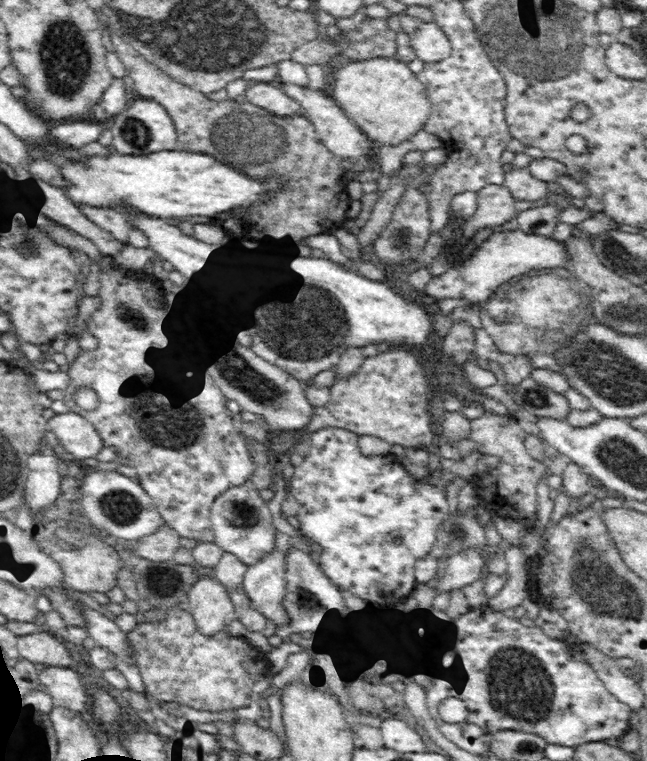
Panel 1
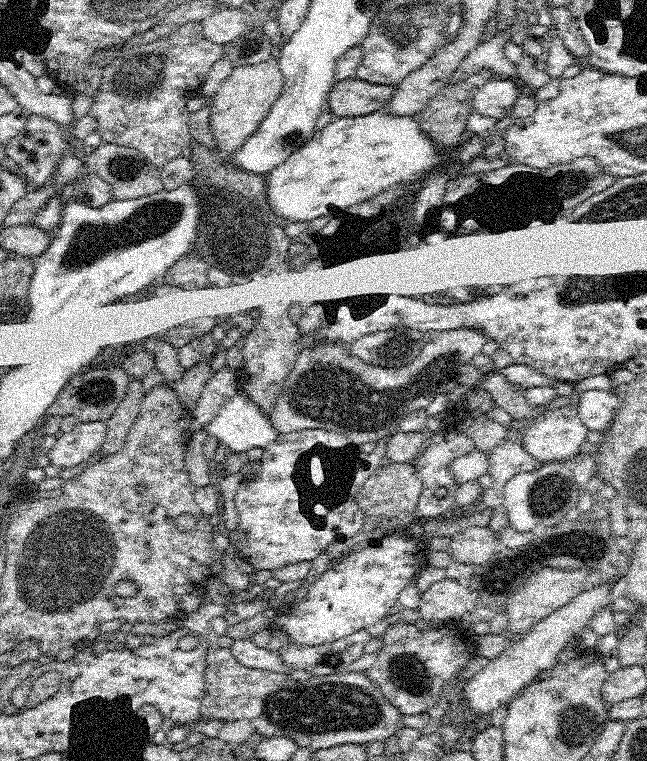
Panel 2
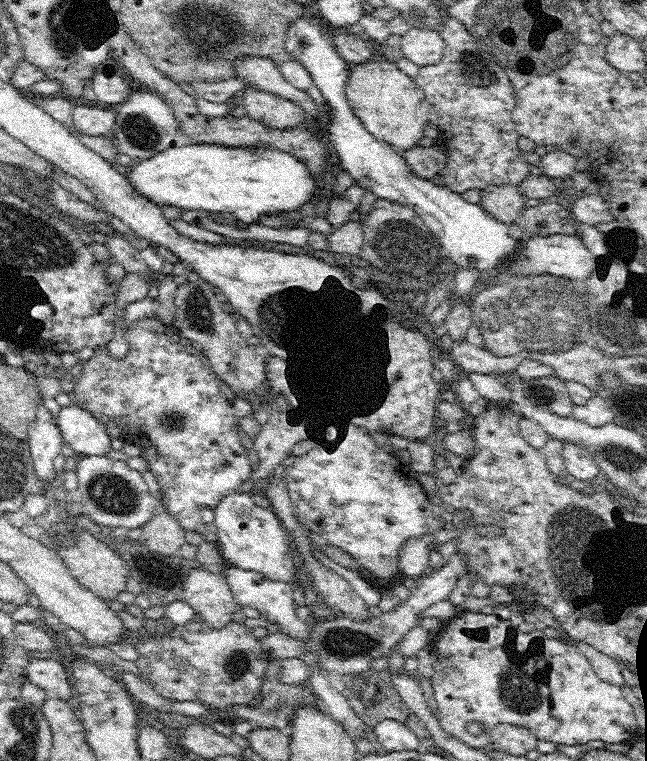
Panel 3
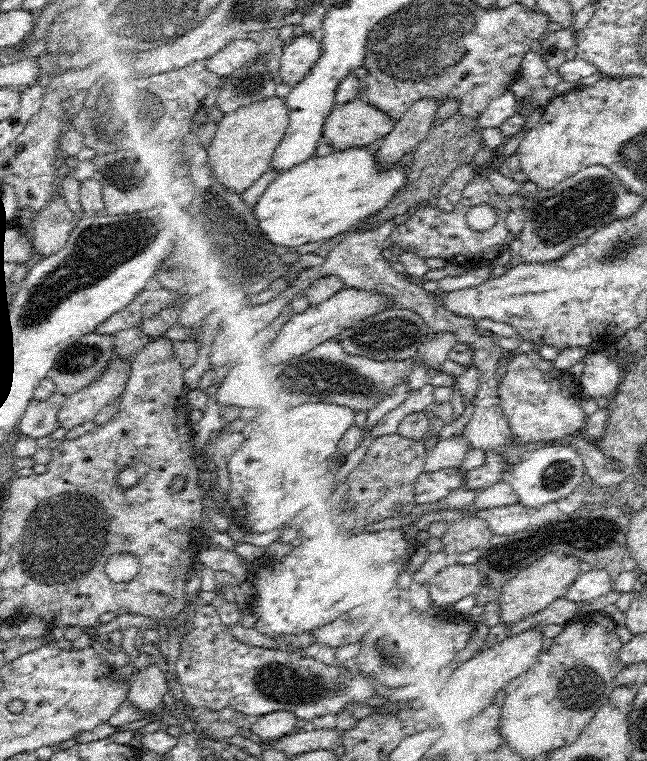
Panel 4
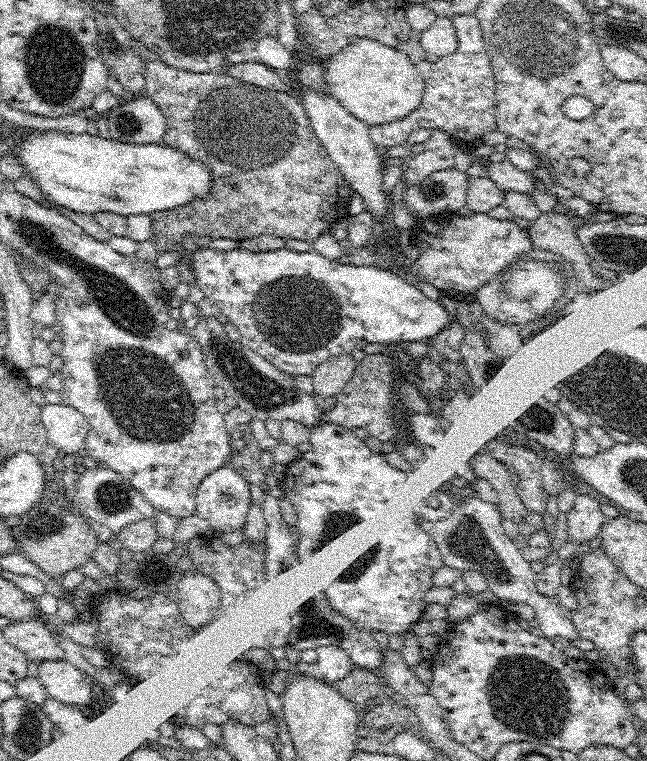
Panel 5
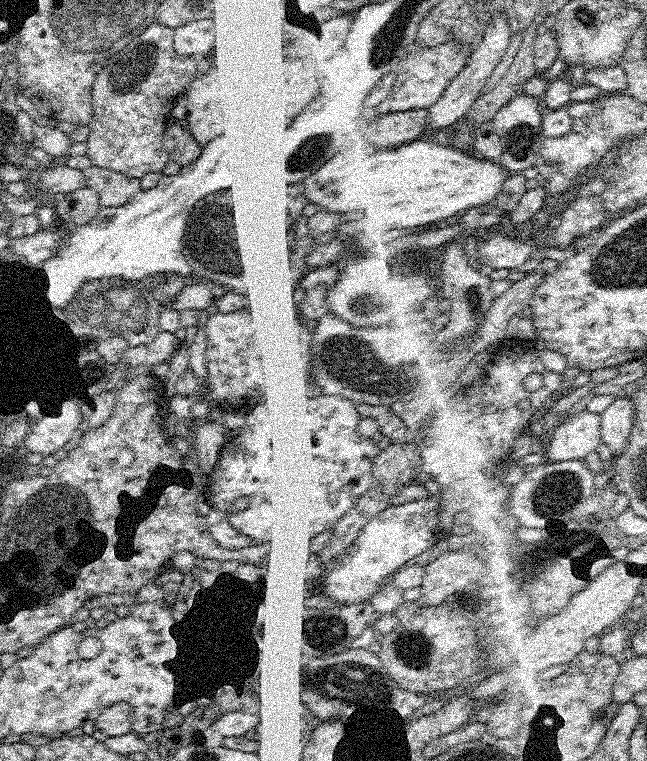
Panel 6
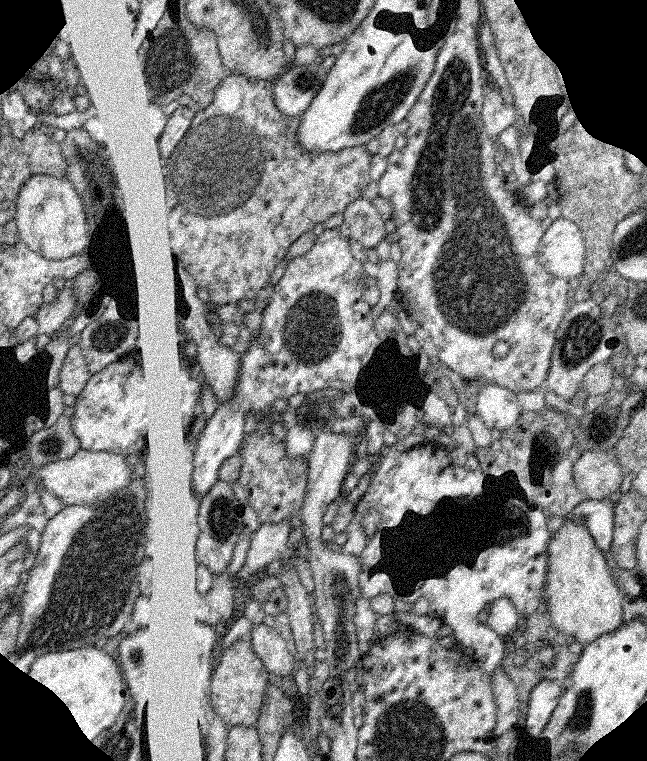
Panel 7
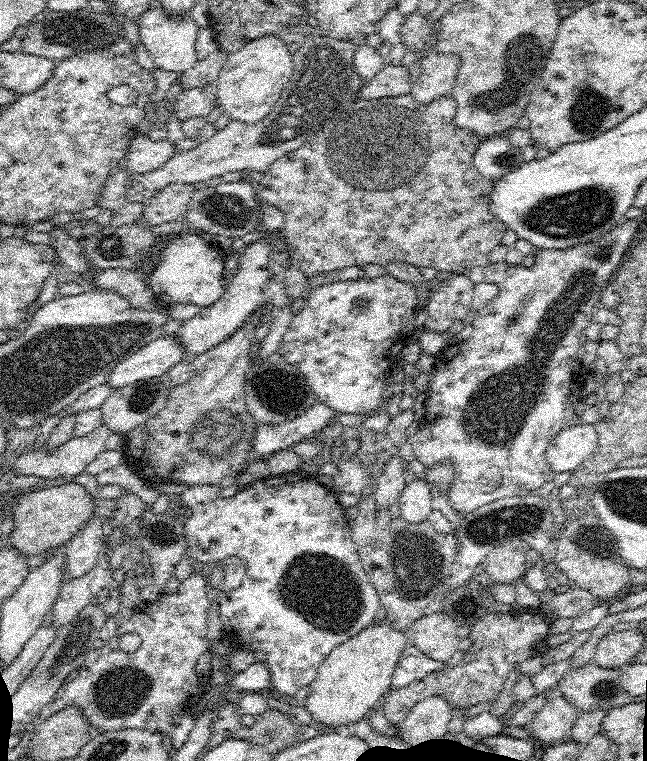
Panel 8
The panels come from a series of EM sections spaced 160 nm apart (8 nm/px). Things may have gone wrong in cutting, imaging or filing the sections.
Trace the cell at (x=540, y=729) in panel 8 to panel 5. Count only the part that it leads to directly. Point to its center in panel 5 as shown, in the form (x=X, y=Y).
(x=64, y=683)

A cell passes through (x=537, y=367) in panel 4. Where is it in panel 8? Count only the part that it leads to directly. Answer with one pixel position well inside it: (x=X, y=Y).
(x=568, y=448)

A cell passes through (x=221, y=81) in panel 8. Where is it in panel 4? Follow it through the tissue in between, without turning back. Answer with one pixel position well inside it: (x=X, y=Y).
(x=241, y=150)

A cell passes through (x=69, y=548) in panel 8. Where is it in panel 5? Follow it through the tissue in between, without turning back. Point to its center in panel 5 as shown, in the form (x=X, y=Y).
(x=586, y=518)

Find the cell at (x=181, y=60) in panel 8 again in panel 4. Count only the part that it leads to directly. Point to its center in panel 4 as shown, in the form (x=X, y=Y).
(x=231, y=59)

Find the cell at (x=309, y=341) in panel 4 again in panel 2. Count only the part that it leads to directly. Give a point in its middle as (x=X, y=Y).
(x=582, y=321)

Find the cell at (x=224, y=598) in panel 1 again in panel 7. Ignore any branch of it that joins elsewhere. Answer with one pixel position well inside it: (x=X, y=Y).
(x=596, y=476)

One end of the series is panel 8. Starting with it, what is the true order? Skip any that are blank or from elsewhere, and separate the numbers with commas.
8, 7, 5, 1, 3, 6, 2, 4

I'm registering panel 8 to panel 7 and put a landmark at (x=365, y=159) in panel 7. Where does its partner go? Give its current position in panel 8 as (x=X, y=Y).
(x=494, y=242)

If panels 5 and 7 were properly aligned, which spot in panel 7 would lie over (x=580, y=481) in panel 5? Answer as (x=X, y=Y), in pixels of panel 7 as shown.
(x=227, y=607)

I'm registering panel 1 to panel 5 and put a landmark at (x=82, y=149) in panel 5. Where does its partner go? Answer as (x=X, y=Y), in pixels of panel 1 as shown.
(x=91, y=161)

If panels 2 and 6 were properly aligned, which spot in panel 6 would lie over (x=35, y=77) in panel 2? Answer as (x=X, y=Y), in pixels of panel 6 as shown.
(x=11, y=87)

